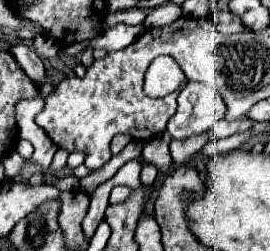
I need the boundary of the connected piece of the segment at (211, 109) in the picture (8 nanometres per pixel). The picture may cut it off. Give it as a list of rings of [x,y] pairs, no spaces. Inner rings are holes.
[[[188,83],[178,95],[178,111],[168,121],[168,133],[172,139],[202,135],[220,119],[224,119],[222,97],[206,85]]]

